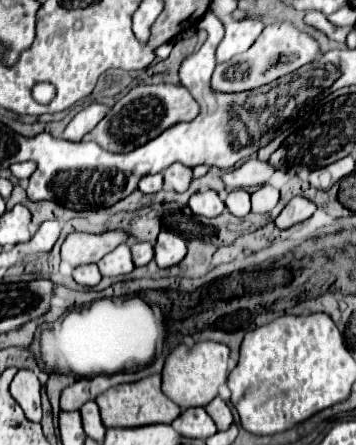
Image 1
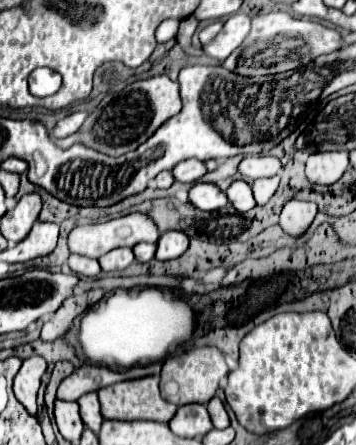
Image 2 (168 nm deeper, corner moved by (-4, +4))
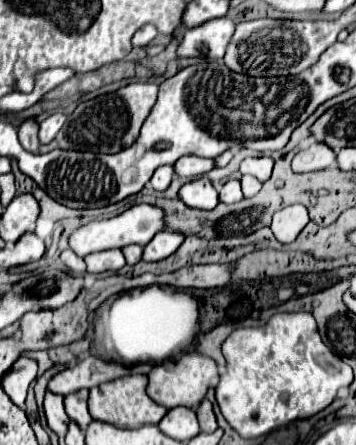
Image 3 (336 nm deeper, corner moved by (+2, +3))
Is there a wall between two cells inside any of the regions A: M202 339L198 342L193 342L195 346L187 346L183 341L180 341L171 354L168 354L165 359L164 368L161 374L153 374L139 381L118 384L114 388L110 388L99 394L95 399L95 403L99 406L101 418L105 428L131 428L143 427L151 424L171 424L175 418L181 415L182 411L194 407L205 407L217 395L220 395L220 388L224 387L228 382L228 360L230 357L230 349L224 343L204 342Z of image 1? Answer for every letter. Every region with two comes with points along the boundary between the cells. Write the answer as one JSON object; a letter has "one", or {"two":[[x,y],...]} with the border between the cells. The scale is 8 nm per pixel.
{"A":{"two":[[161,374],[161,390],[182,410]]}}

